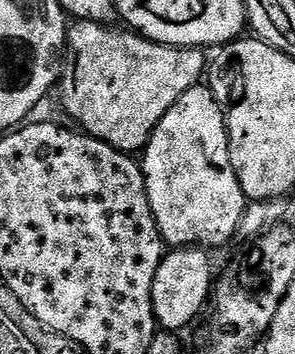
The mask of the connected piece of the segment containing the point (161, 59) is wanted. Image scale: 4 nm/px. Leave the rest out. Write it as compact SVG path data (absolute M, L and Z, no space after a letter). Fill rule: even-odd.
M89 20L69 23L67 47L70 52L72 48L73 56L66 60L68 112L87 135L114 146L119 152L136 154L147 148L148 139L158 122L162 122L166 110L170 110L170 106L174 106L186 90L197 87L205 79L206 56L199 48L171 48L165 44L155 44L135 31L115 32L114 29Z

